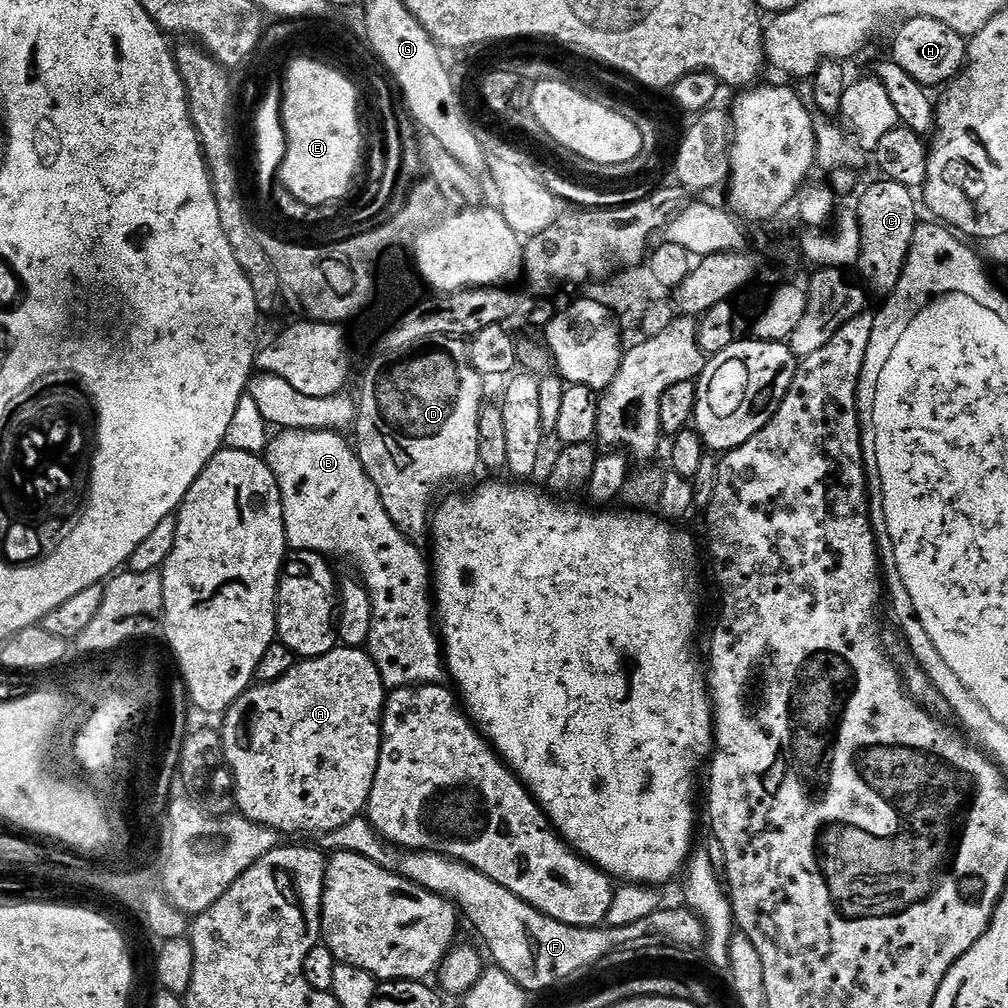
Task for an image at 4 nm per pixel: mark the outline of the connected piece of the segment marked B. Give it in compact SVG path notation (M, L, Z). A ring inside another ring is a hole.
M280 430L275 433L269 439L268 446L266 449L266 459L268 461L268 465L270 466L270 470L274 474L274 478L278 482L278 486L280 487L280 497L282 498L282 506L284 507L284 533L286 534L286 538L288 539L289 549L295 550L297 552L316 552L319 556L325 558L333 558L332 556L337 556L340 560L349 560L350 563L356 567L355 575L358 577L361 584L364 585L364 589L368 591L368 597L370 598L370 602L372 603L372 625L370 626L370 634L368 635L368 642L366 645L366 651L369 656L371 656L372 660L378 666L378 674L382 674L382 682L384 683L385 689L391 690L394 688L415 688L417 684L439 684L441 681L445 679L446 676L446 661L444 659L444 654L442 651L442 641L438 635L438 624L434 619L434 584L430 579L430 564L426 559L425 553L424 556L422 553L416 549L417 545L413 543L413 541L409 540L407 536L404 536L400 530L396 526L394 526L394 522L390 522L390 514L386 514L386 506L382 506L382 498L378 494L378 486L374 486L374 482L371 478L366 474L366 470L362 466L362 462L360 461L360 457L356 455L356 449L353 447L351 443L348 444L343 440L344 436L341 435L339 431L333 430Z

